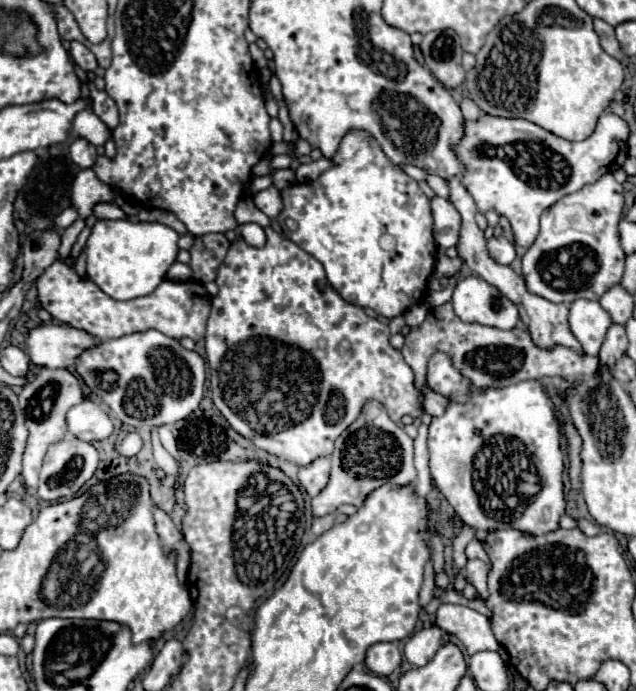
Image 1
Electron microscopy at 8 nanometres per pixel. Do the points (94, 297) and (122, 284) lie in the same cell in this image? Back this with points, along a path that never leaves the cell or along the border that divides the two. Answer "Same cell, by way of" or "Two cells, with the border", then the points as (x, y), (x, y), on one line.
Two cells, with the border (87, 279), (94, 282), (110, 298), (121, 301), (152, 294), (164, 280), (167, 280)

